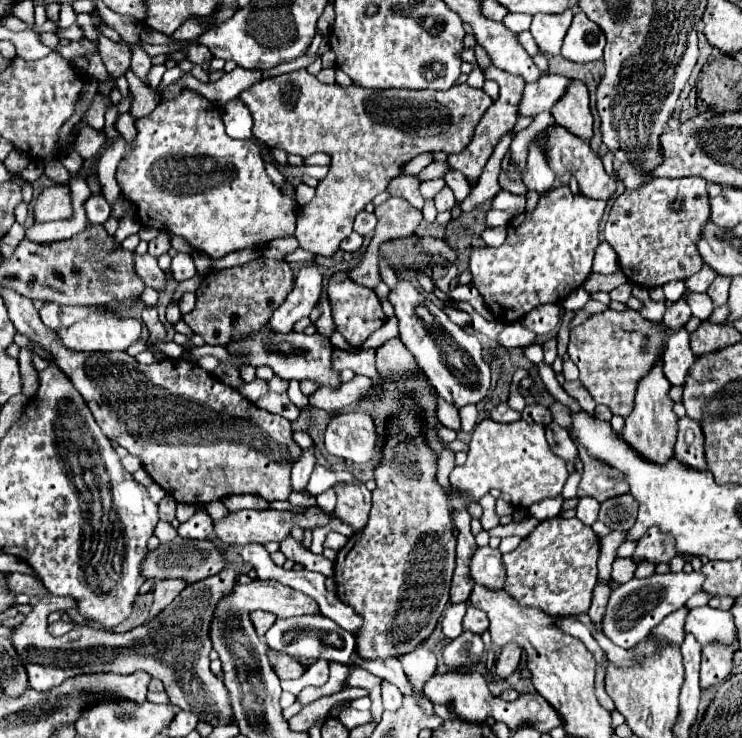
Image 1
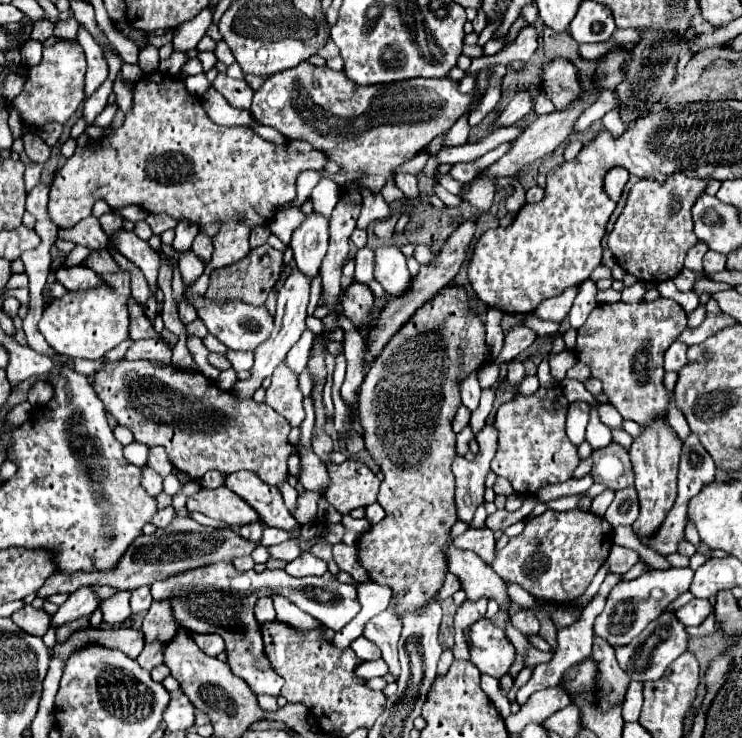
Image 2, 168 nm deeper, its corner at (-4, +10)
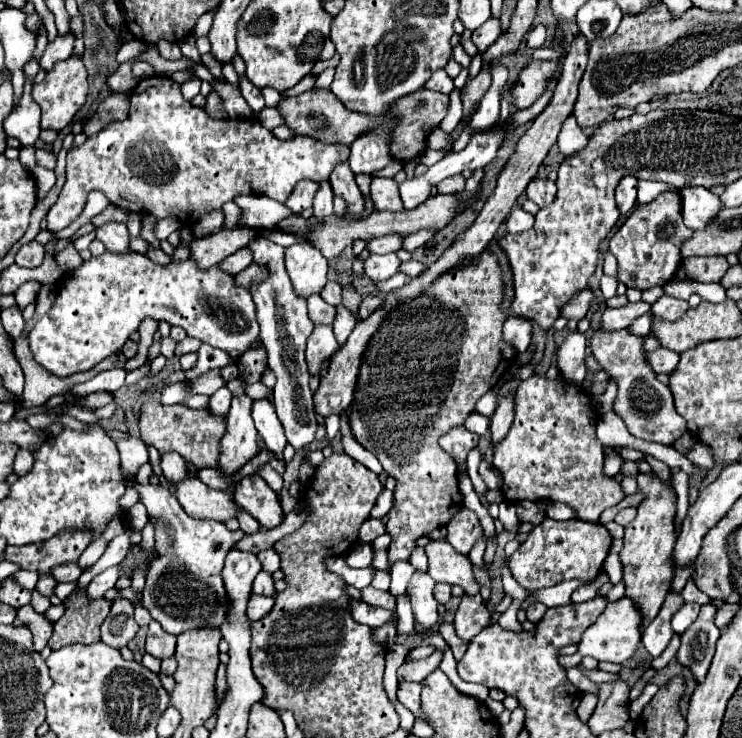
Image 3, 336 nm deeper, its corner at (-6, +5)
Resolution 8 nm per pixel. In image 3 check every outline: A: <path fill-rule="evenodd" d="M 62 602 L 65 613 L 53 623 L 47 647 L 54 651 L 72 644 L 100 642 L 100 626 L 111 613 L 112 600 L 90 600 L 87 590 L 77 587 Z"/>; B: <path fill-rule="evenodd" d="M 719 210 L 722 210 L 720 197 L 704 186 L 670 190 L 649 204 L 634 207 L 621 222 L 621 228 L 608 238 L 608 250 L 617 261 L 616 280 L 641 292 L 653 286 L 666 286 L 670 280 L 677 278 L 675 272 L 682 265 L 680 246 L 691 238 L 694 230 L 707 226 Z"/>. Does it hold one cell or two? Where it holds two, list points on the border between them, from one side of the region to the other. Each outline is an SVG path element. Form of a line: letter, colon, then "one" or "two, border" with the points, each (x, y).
A: one
B: two, border (676, 191), (679, 197), (679, 212), (682, 216), (682, 221), (692, 231)

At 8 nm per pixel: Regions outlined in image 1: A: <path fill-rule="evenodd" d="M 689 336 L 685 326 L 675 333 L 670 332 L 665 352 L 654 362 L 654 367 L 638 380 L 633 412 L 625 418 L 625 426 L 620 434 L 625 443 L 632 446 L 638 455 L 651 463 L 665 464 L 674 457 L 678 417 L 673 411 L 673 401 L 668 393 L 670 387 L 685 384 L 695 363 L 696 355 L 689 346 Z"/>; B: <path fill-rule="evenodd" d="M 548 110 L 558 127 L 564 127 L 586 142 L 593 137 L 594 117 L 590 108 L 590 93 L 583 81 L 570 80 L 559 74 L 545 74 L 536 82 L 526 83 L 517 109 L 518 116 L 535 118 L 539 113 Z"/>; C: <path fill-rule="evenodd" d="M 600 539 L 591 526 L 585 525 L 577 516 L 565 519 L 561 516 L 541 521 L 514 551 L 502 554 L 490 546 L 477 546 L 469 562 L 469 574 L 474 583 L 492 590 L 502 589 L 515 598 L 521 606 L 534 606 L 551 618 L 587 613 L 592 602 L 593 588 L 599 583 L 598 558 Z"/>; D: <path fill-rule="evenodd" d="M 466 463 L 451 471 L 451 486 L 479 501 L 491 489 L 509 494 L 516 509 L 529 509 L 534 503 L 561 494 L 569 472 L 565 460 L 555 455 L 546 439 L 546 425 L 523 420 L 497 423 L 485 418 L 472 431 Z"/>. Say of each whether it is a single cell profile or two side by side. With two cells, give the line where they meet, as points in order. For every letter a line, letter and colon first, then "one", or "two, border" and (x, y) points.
A: two, border (660, 357), (662, 374), (672, 385)
B: two, border (570, 80), (564, 92), (552, 105), (551, 109)
C: two, border (502, 554), (501, 560), (505, 570), (502, 588)
D: one

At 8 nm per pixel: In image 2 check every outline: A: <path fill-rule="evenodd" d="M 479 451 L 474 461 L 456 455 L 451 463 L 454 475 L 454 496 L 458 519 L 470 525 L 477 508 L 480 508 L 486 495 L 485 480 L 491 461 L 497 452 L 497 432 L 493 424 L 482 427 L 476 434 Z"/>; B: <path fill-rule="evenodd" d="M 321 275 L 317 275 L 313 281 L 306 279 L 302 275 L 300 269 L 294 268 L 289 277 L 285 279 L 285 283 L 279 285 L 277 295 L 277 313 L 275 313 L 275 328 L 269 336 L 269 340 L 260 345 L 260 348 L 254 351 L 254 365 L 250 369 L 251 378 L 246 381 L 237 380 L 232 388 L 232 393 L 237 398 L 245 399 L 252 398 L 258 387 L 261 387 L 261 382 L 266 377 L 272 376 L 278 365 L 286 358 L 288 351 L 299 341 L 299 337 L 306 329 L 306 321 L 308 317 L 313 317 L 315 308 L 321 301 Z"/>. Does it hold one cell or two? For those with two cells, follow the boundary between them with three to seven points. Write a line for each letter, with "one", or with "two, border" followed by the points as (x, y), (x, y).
A: one
B: two, border (310, 282), (308, 303), (306, 305), (306, 314), (308, 316)

